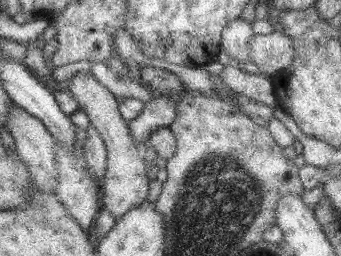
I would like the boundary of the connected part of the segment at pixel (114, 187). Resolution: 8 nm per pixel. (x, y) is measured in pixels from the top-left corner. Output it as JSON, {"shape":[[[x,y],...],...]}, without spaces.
{"shape":[[[88,70],[76,72],[67,81],[68,86],[64,90],[70,91],[70,95],[77,103],[77,110],[86,114],[90,125],[96,129],[105,147],[106,169],[102,181],[98,182],[101,187],[100,210],[118,219],[130,209],[141,205],[148,195],[149,180],[145,161],[141,156],[141,147],[130,137],[128,125],[118,113],[119,99],[96,81]]]}

